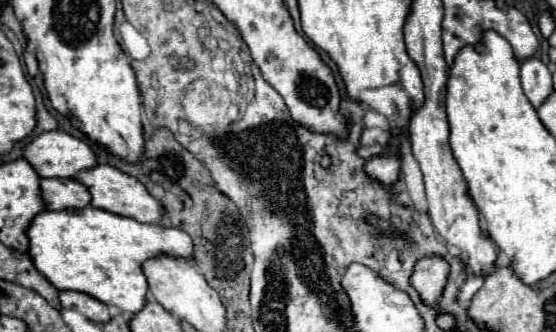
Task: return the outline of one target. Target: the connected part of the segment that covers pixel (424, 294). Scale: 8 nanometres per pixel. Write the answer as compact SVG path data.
M424 257L416 263L414 275L412 275L412 285L420 293L422 301L428 305L434 305L438 297L442 295L442 289L446 285L448 277L448 263L442 257Z

